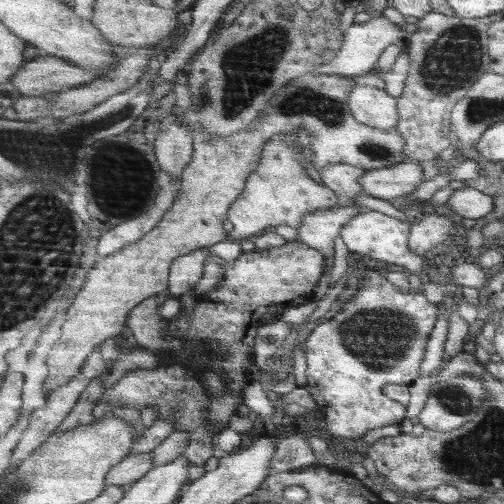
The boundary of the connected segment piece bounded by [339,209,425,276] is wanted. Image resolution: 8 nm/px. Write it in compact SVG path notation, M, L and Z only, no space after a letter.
M366 210L350 219L340 230L348 251L370 259L378 259L382 263L390 263L404 267L408 274L424 276L423 256L415 254L409 248L411 227L410 223L390 217L382 212Z

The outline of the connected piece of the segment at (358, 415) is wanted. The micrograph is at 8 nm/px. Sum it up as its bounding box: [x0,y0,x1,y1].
[305,267,440,438]

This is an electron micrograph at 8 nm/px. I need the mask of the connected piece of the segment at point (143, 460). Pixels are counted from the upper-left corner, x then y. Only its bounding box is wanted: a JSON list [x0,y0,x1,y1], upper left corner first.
[108,452,156,487]

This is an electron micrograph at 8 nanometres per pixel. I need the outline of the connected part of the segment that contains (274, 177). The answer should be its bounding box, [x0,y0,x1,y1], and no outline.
[228,134,338,242]

